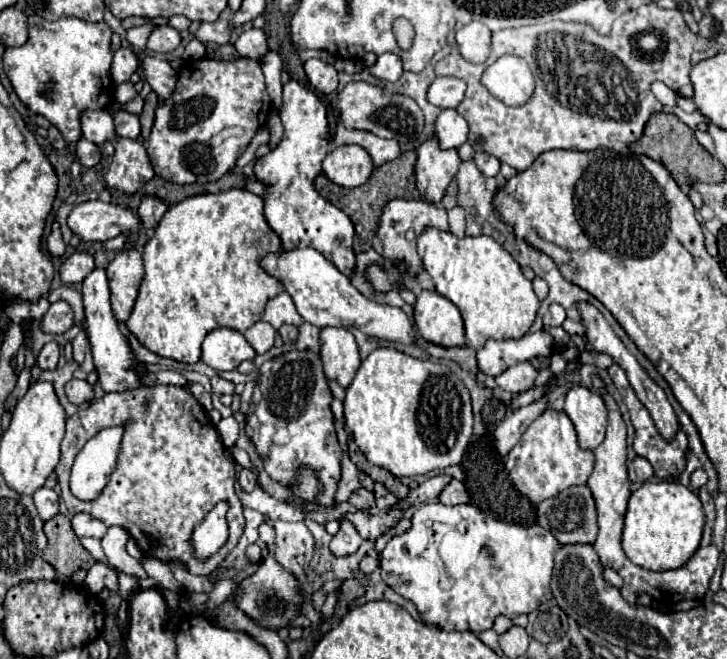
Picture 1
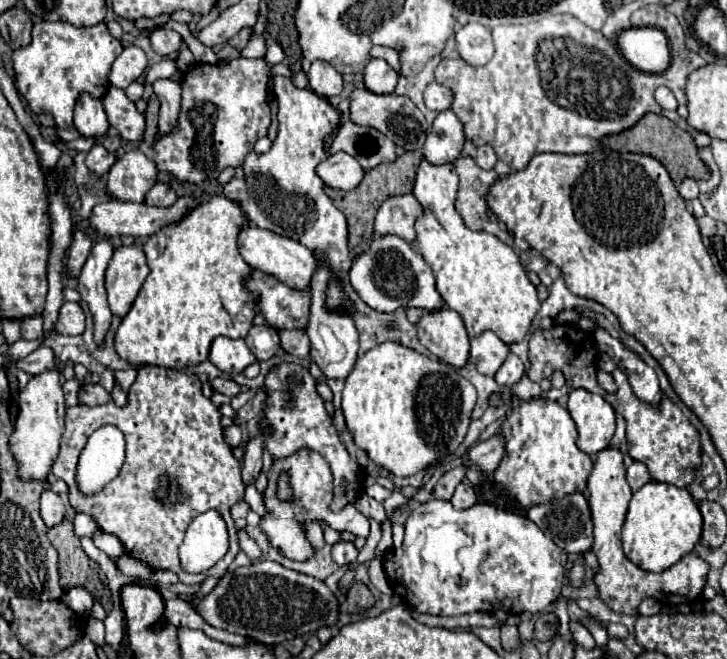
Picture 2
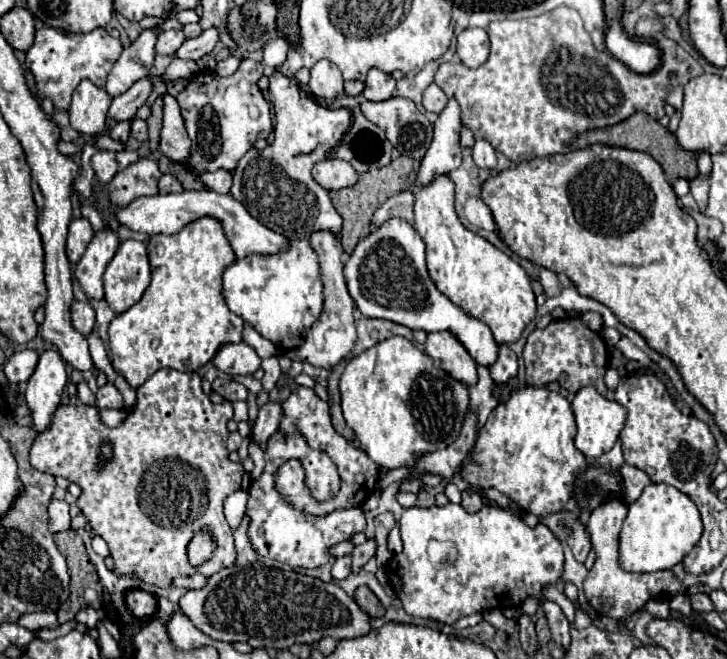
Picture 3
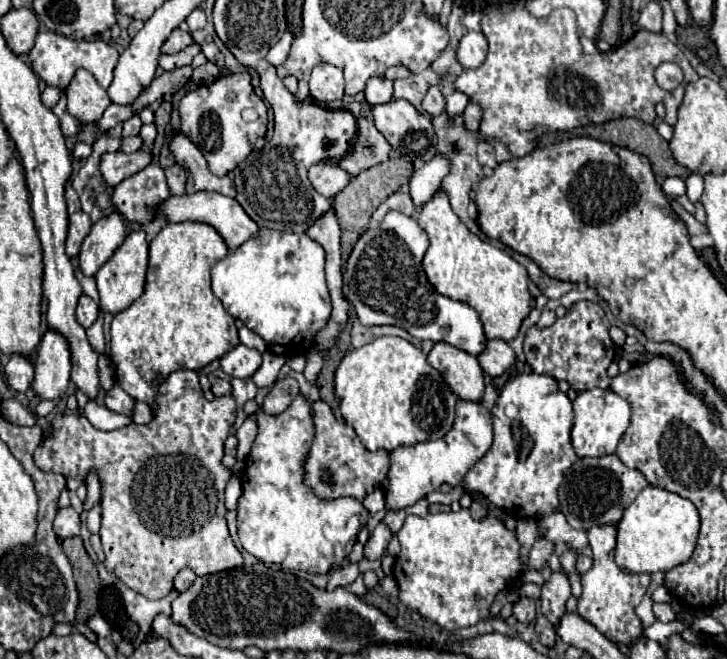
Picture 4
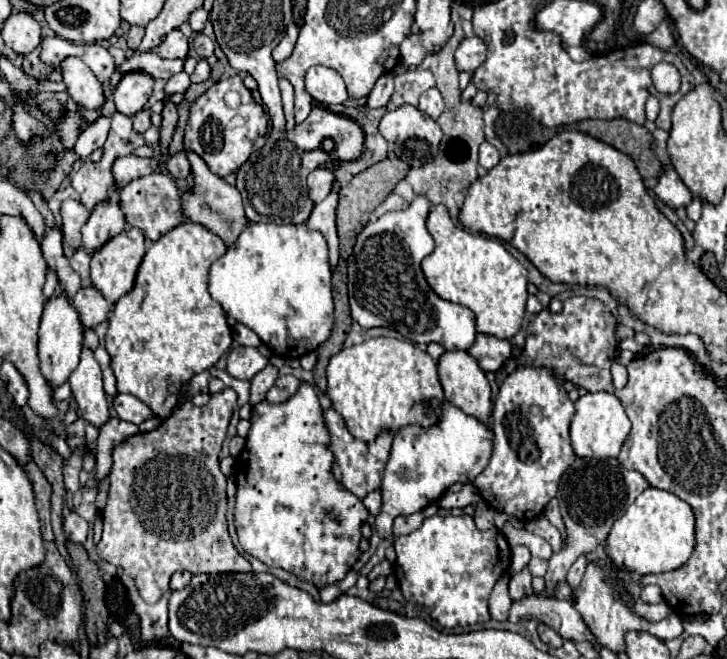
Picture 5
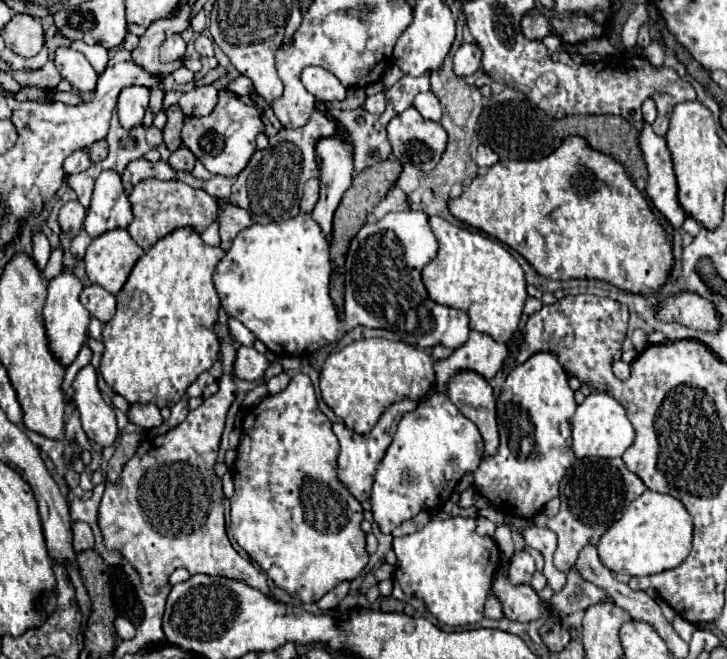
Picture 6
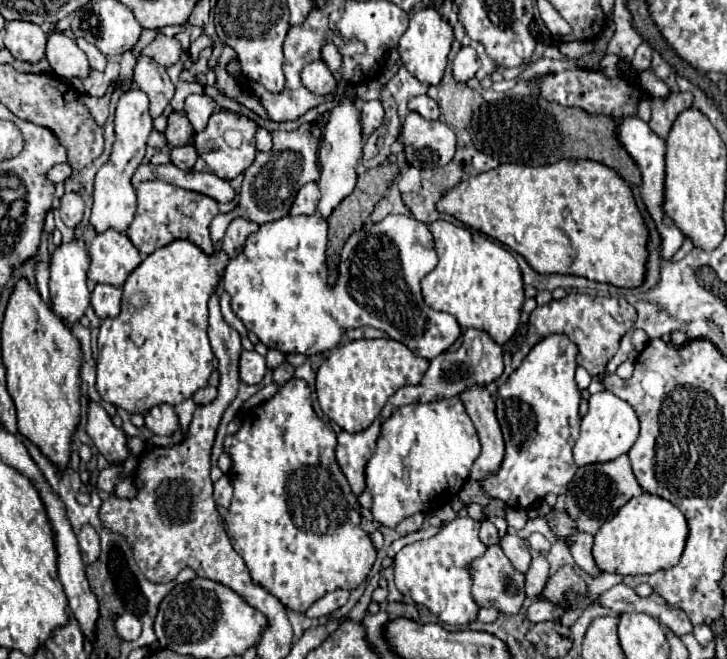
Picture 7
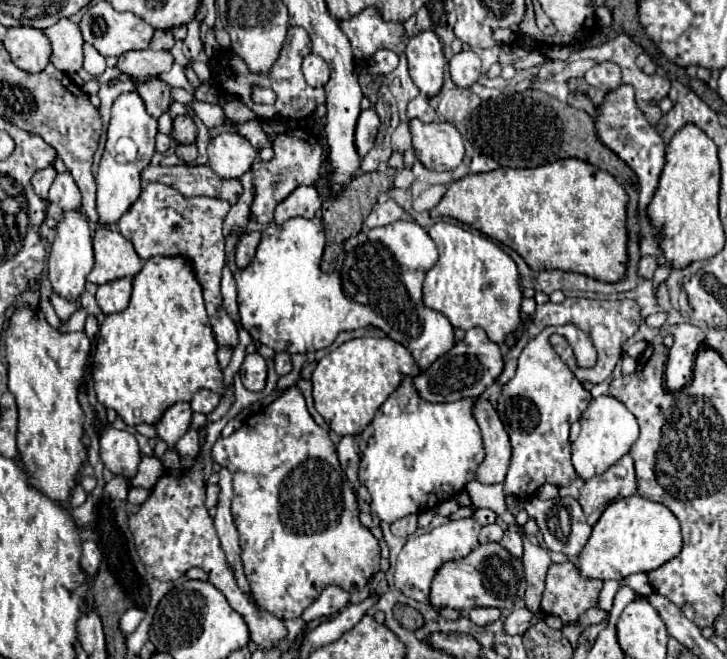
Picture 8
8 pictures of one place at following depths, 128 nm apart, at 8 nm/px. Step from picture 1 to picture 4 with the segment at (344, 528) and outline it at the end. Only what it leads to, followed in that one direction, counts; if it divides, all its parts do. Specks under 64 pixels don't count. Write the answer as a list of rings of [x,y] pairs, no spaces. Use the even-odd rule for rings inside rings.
[[[344,564],[342,568],[334,570],[334,574],[330,576],[330,582],[328,582],[328,590],[332,588],[338,588],[338,586],[348,586],[356,580],[356,576],[360,574],[358,570],[358,564]]]

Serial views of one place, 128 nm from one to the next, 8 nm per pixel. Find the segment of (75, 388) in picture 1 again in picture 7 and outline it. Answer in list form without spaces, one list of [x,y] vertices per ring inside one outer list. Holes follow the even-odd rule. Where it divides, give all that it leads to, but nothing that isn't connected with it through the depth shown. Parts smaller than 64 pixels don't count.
[[[160,404],[148,410],[144,414],[144,424],[148,430],[152,430],[152,434],[158,434],[158,436],[170,436],[180,426],[174,406],[168,406],[168,404]]]

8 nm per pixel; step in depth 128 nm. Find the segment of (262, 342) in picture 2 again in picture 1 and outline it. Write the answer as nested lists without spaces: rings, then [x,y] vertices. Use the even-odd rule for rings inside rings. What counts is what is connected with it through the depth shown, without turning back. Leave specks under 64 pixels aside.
[[[260,320],[260,322],[256,322],[254,326],[250,326],[250,328],[244,332],[244,336],[246,336],[246,340],[250,342],[250,346],[252,346],[258,354],[264,354],[266,350],[270,350],[270,348],[274,346],[276,330],[274,330],[268,322]]]

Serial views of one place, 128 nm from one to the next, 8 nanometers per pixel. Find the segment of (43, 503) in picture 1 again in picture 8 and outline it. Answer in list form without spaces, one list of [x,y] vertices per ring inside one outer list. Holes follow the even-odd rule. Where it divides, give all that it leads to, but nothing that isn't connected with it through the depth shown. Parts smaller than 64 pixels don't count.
[[[86,540],[82,542],[82,558],[80,558],[80,566],[82,570],[92,578],[98,572],[100,566],[100,550],[96,546],[94,540]]]

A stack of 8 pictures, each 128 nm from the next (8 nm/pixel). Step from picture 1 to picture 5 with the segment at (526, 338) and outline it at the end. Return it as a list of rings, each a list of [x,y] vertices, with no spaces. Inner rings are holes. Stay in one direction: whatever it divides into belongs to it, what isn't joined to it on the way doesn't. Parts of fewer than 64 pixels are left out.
[[[420,194],[406,210],[386,212],[358,234],[354,254],[350,256],[354,272],[354,284],[350,284],[352,318],[362,328],[394,328],[416,344],[436,342],[444,350],[468,350],[476,340],[474,312],[440,298],[420,270],[422,258],[434,250],[434,240],[426,230],[428,212],[430,200]]]

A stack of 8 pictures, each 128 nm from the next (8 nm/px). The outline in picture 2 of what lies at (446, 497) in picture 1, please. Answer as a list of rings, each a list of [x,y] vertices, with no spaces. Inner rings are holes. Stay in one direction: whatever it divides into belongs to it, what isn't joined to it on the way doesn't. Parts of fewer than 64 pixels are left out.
[[[460,482],[450,498],[450,504],[454,508],[470,508],[476,504],[476,494],[474,494],[474,488],[470,482]]]

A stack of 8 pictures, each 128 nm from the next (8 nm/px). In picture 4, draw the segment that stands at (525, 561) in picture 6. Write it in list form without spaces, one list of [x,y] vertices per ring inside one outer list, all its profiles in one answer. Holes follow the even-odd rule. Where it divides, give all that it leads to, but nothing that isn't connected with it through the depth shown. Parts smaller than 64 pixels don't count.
[[[520,598],[514,604],[514,616],[520,622],[528,622],[528,624],[534,622],[534,618],[536,618],[536,606],[534,606],[534,602],[530,598]]]

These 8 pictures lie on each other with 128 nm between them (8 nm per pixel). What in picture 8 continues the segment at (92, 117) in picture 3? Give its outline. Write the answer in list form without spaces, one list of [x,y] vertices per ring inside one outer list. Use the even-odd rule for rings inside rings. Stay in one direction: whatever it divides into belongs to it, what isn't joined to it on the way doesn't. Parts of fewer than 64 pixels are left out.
[[[68,18],[58,20],[50,28],[44,30],[52,44],[50,62],[64,74],[76,74],[82,68],[82,36],[78,24]]]

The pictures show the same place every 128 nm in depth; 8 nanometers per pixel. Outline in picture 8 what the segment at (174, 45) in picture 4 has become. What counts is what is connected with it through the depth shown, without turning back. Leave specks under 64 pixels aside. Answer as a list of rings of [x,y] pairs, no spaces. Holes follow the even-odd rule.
[[[136,50],[118,58],[118,68],[128,76],[160,76],[174,64],[170,50]]]

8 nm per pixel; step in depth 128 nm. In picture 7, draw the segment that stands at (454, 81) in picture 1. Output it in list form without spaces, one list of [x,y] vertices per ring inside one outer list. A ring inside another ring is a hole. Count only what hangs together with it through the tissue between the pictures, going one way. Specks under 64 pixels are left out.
[[[422,94],[422,96],[412,98],[412,100],[408,102],[408,108],[410,108],[412,112],[418,112],[418,114],[420,114],[422,118],[426,118],[426,120],[436,120],[436,118],[440,116],[436,100],[432,100],[428,94]]]

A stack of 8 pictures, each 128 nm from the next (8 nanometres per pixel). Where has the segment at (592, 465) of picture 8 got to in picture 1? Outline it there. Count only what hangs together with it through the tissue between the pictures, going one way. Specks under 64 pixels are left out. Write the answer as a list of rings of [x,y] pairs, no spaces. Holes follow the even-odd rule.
[[[572,386],[566,394],[564,412],[576,428],[580,448],[594,450],[604,440],[608,410],[602,396],[584,386]]]

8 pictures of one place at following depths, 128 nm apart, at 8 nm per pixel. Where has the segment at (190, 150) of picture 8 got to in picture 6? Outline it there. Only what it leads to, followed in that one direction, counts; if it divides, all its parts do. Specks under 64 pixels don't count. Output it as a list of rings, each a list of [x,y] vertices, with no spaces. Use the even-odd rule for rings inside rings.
[[[180,146],[176,152],[172,152],[170,160],[168,160],[168,164],[178,172],[192,172],[194,162],[196,162],[196,158],[192,156],[192,152],[186,146]]]

